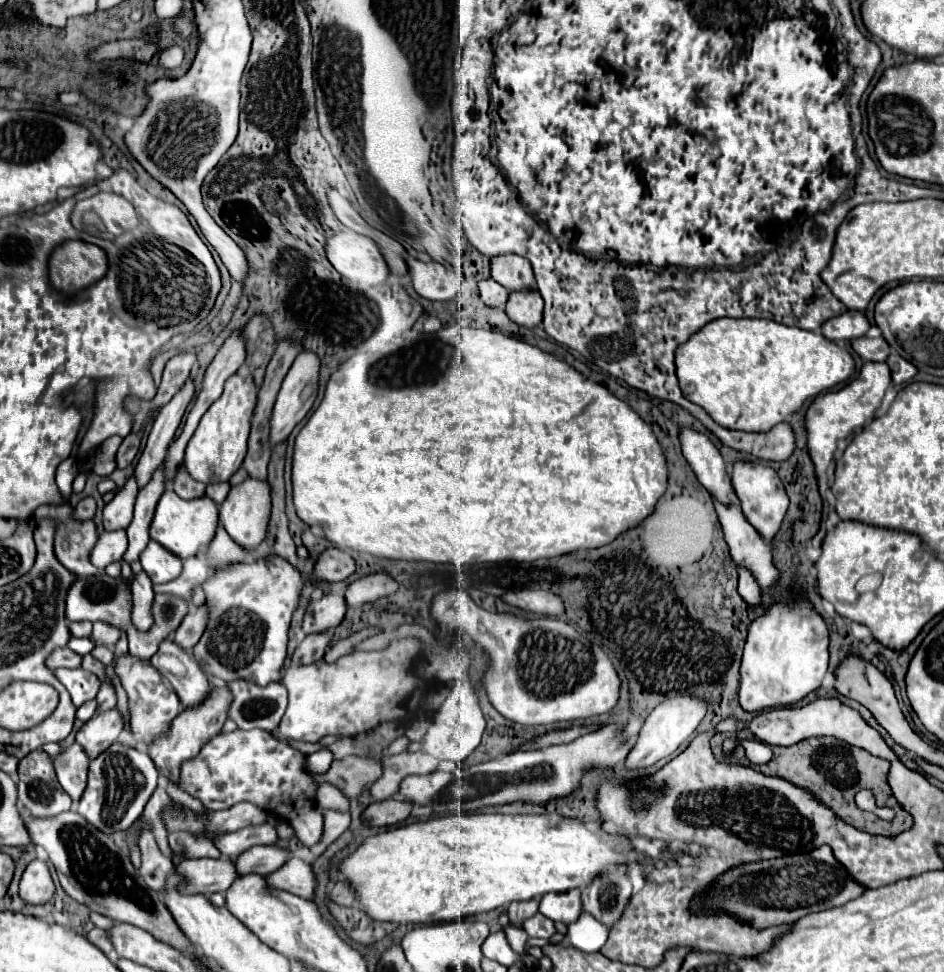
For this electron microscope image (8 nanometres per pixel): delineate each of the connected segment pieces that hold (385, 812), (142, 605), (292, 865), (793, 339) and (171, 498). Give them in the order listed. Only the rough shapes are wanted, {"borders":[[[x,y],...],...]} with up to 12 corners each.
{"borders":[[[410,800],[374,802],[370,826],[394,826],[412,814]],[[146,572],[132,582],[132,626],[148,632],[154,590]],[[292,858],[268,884],[314,900],[316,874]],[[716,318],[676,348],[684,398],[766,432],[848,380],[822,334]],[[164,492],[150,538],[180,560],[212,542],[218,508],[210,498]]]}

